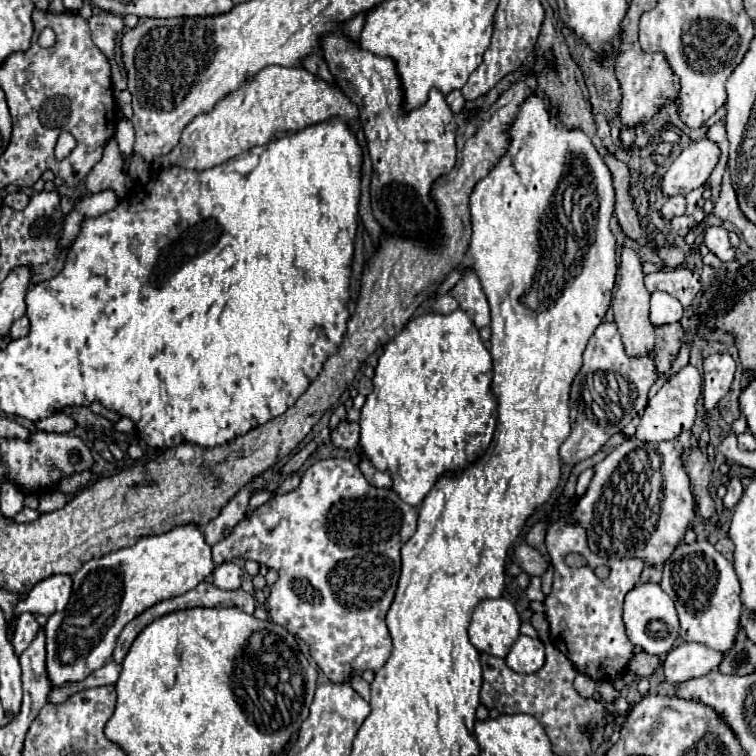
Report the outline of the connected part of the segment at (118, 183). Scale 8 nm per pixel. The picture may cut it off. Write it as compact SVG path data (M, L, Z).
M116 139L108 141L102 159L88 173L86 189L90 193L98 193L102 189L114 189L120 199L124 199L132 189L132 179L124 171L124 157L118 149Z

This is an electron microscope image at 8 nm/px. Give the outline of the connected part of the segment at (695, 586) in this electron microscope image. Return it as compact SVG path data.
M694 541L690 545L680 543L670 559L664 563L664 575L660 587L676 603L680 619L680 637L684 641L702 643L714 651L728 651L740 631L740 581L730 561L714 549L708 541Z

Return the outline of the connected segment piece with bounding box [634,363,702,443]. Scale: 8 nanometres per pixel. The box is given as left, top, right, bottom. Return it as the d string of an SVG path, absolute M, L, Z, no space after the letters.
M686 365L680 371L676 371L662 389L650 399L646 413L636 429L636 439L644 443L660 443L660 441L674 441L682 431L688 431L694 425L696 417L696 403L700 399L702 391L702 377L694 365Z

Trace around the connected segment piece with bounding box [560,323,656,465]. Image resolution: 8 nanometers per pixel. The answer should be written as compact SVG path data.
M602 323L594 331L584 351L584 365L572 383L570 417L572 433L560 447L560 457L568 465L576 465L592 457L614 433L620 433L632 417L646 407L648 391L654 385L654 361L650 357L630 359L624 355L622 341L614 323Z

